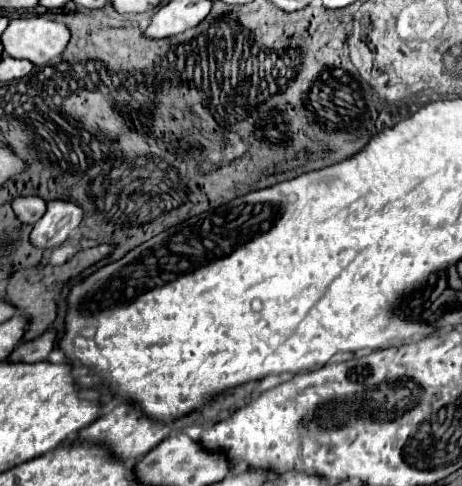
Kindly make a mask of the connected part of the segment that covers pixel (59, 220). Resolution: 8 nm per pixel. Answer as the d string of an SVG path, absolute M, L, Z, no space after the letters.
M51 201L47 213L33 225L29 235L31 245L37 249L55 249L67 241L67 237L79 227L83 211L75 203Z

